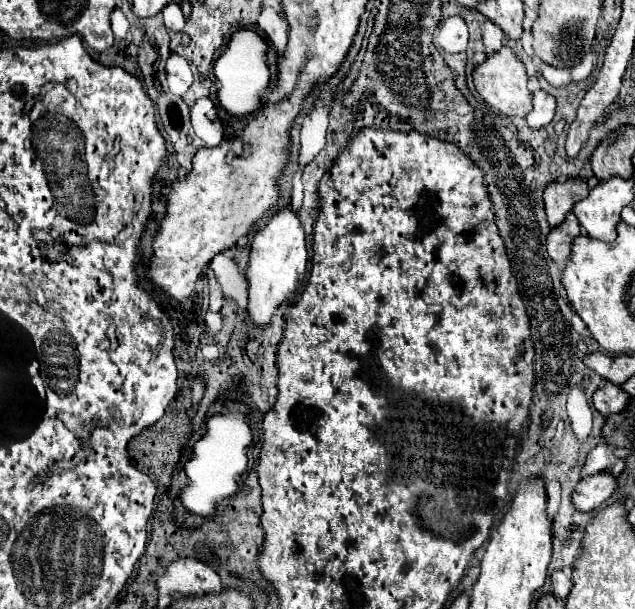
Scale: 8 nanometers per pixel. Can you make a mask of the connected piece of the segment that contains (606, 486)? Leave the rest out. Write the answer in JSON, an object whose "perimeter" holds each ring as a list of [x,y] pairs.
{"perimeter":[[[600,471],[600,475],[590,475],[588,479],[582,479],[572,495],[572,501],[576,509],[580,511],[592,511],[598,509],[618,487],[618,477],[610,471]]]}

